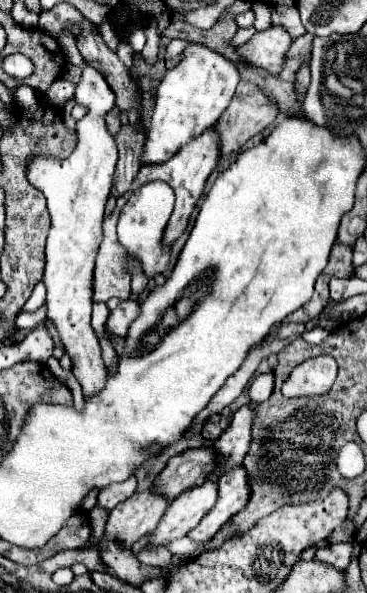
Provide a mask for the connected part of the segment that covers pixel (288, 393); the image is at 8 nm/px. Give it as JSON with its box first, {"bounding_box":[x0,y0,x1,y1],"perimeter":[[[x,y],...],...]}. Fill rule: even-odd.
{"bounding_box":[282,356,338,398],"perimeter":[[[330,356],[310,358],[292,370],[292,374],[282,386],[282,394],[286,398],[326,394],[332,388],[336,374],[338,374],[338,364],[334,358]]]}

